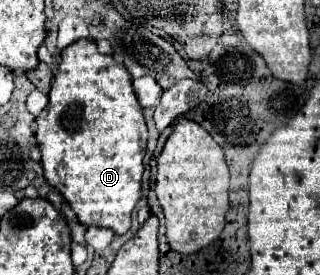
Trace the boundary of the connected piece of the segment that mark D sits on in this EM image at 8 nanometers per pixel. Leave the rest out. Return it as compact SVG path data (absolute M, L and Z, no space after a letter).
M81 38L73 42L61 52L61 62L49 92L49 104L35 122L35 138L41 150L45 178L71 204L79 222L83 226L103 226L115 234L125 234L131 228L131 212L141 196L143 156L147 148L147 126L129 72L119 66L113 56L99 54L93 40Z

